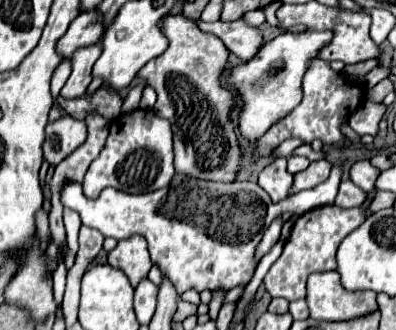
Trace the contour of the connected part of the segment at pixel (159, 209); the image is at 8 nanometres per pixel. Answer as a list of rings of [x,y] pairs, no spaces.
[[[175,175],[171,183],[165,189],[157,189],[151,193],[141,193],[141,195],[131,195],[125,191],[117,191],[113,187],[105,187],[97,199],[89,199],[83,193],[81,183],[67,181],[61,185],[61,203],[81,215],[83,225],[97,229],[105,237],[115,237],[125,239],[131,235],[143,235],[149,243],[149,253],[153,263],[161,267],[161,271],[175,283],[177,291],[183,293],[189,287],[195,287],[197,291],[207,289],[233,289],[235,285],[249,283],[253,277],[253,271],[257,263],[253,261],[253,249],[263,237],[263,231],[267,225],[277,219],[279,215],[291,211],[293,213],[293,197],[283,199],[279,203],[273,203],[271,197],[251,181],[233,181],[233,183],[215,183],[215,181],[201,181],[201,179],[191,179],[183,175]]]

